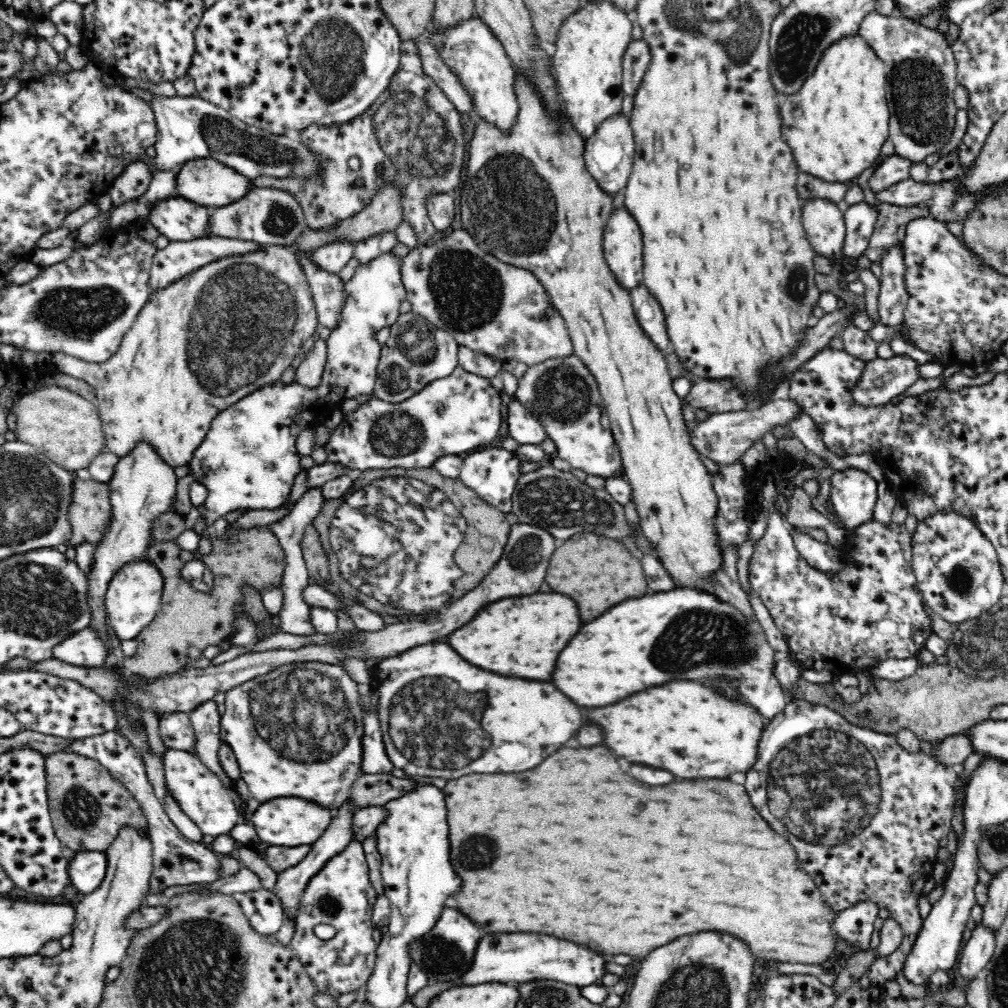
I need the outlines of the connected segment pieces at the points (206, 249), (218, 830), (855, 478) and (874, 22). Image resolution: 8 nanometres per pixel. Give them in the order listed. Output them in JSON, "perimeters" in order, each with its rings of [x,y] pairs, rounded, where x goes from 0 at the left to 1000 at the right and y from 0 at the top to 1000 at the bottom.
{"perimeters":[[[[204,234],[189,239],[169,239],[163,247],[157,247],[156,251],[153,252],[148,278],[150,291],[181,276],[196,265],[207,263],[208,260],[228,253],[241,253],[260,246],[262,246],[262,243],[253,240],[236,238],[235,236],[220,236],[218,234]]],[[[165,743],[161,750],[165,779],[171,791],[179,797],[181,805],[198,821],[202,828],[216,830],[228,827],[236,818],[236,802],[230,796],[230,789],[216,769],[200,757],[192,747],[184,744]]],[[[845,463],[829,467],[822,476],[822,496],[840,527],[847,528],[851,522],[865,516],[870,498],[871,477],[859,468]]],[[[890,9],[884,15],[876,15],[865,10],[853,22],[852,35],[878,63],[878,91],[883,110],[881,138],[887,143],[888,151],[906,161],[916,161],[919,155],[933,151],[946,131],[950,111],[946,102],[946,89],[950,85],[949,65],[945,50],[940,44],[940,37],[931,29],[923,29],[912,22],[895,17]]]]}

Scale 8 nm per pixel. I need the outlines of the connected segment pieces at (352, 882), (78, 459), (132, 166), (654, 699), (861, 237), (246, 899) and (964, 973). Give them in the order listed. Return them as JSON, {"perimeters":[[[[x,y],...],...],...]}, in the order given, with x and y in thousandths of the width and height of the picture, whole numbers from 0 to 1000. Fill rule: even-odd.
{"perimeters":[[[[349,834],[337,847],[322,855],[319,863],[307,874],[307,879],[298,891],[298,901],[293,908],[293,926],[287,938],[288,941],[296,949],[314,982],[331,990],[343,984],[359,982],[371,962],[374,951],[374,938],[369,929],[372,922],[369,916],[369,900],[375,887],[367,876],[367,865],[362,849],[359,835]],[[315,917],[331,919],[334,923],[332,929],[327,933],[317,933],[311,924],[311,920]]],[[[56,382],[26,390],[16,401],[17,437],[36,443],[46,456],[69,468],[88,465],[89,460],[105,446],[101,416],[94,399],[87,399],[73,389]]],[[[141,160],[129,162],[107,187],[111,202],[117,204],[126,198],[141,194],[141,191],[148,186],[150,177],[151,173],[145,162]]],[[[667,675],[659,681],[649,681],[637,685],[625,692],[619,692],[613,698],[587,702],[583,706],[583,716],[593,718],[599,726],[599,738],[615,752],[623,756],[641,758],[649,762],[659,762],[675,772],[720,772],[728,766],[740,766],[750,756],[750,738],[754,728],[762,716],[751,703],[744,698],[726,696],[727,692],[720,692],[696,679],[690,677],[675,677]]],[[[857,199],[836,206],[839,223],[839,234],[835,242],[837,255],[849,257],[857,251],[857,248],[861,246],[871,214],[871,205],[861,203]]],[[[260,881],[232,887],[231,890],[238,896],[241,906],[256,927],[273,928],[282,917],[283,903],[277,891],[268,883]]],[[[974,916],[968,917],[963,928],[964,930],[958,935],[958,938],[952,946],[950,957],[952,968],[959,975],[970,970],[970,966],[978,960],[978,956],[982,954],[986,942],[988,942],[987,925],[980,923],[980,920]]]]}

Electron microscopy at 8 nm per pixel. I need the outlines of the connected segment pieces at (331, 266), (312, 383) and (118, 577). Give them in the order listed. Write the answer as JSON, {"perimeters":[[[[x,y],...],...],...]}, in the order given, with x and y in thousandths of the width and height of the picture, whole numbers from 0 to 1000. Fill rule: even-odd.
{"perimeters":[[[[333,238],[333,240],[327,240],[327,242],[314,246],[309,252],[308,257],[315,268],[336,271],[345,262],[345,258],[351,254],[351,243],[342,238]]],[[[319,335],[313,339],[309,339],[306,344],[308,349],[304,349],[304,355],[294,360],[294,370],[292,378],[300,380],[305,385],[313,385],[324,359],[324,341]]],[[[144,554],[133,555],[120,562],[109,574],[104,589],[107,618],[117,634],[134,634],[152,615],[161,600],[163,574],[159,564]]]]}

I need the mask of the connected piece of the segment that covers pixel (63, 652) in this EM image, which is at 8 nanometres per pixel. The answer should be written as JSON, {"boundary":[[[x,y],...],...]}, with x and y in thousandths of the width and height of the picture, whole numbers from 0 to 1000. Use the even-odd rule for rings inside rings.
{"boundary":[[[91,623],[77,625],[54,641],[52,651],[66,660],[102,663],[110,656],[107,640]]]}

